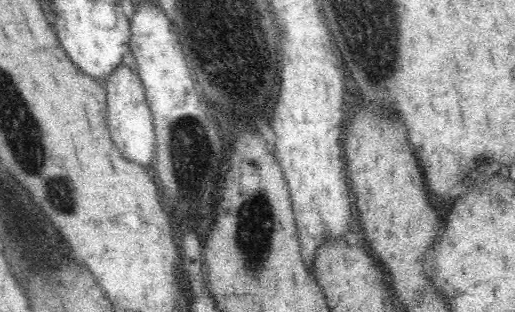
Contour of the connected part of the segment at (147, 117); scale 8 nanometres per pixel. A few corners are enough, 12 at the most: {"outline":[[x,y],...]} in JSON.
{"outline":[[135,68],[105,81],[107,126],[130,162],[154,164],[155,127]]}

